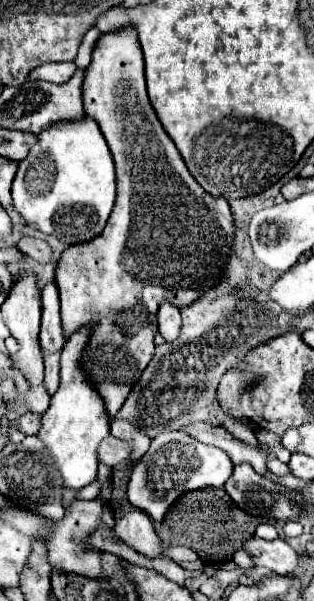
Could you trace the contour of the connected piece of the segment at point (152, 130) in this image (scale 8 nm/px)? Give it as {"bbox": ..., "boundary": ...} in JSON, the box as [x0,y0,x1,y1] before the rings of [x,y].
{"bbox":[55,29,233,419],"boundary":[[[133,29],[103,33],[99,37],[93,49],[91,65],[85,69],[83,103],[87,117],[99,125],[111,149],[117,173],[117,199],[109,223],[99,239],[71,245],[63,251],[55,269],[55,281],[61,295],[61,323],[65,339],[83,327],[91,327],[91,335],[79,365],[113,419],[125,403],[135,379],[141,377],[143,369],[153,357],[153,337],[157,333],[157,309],[161,301],[171,301],[171,304],[181,309],[199,299],[203,291],[219,283],[225,263],[223,257],[227,259],[231,251],[233,219],[227,201],[223,197],[209,195],[193,179],[175,143],[159,123],[147,99],[143,53]]]}

